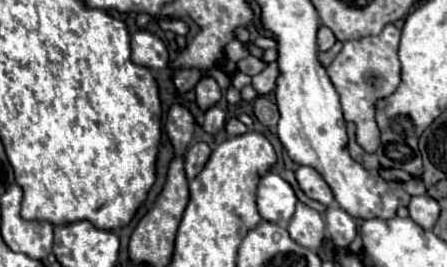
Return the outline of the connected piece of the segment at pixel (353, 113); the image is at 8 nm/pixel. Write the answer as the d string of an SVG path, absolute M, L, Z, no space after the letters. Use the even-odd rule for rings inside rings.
M388 24L378 36L344 42L342 52L334 58L334 62L330 64L330 70L328 70L328 76L340 96L344 118L346 118L346 122L356 124L356 140L368 154L374 154L380 146L380 128L376 122L376 102L392 96L400 84L398 42L400 42L400 30L394 24ZM368 74L378 74L382 82L376 86L370 86L366 82Z

